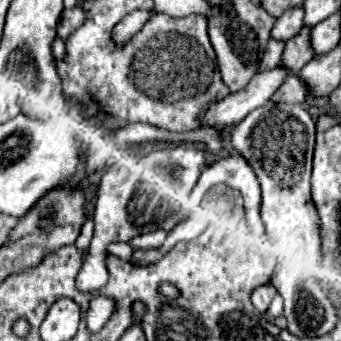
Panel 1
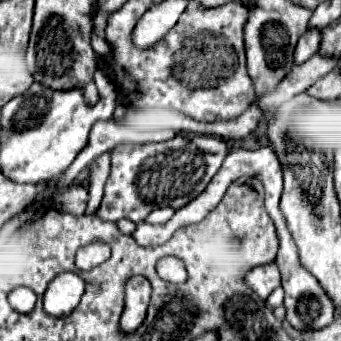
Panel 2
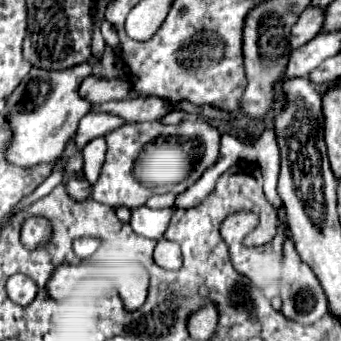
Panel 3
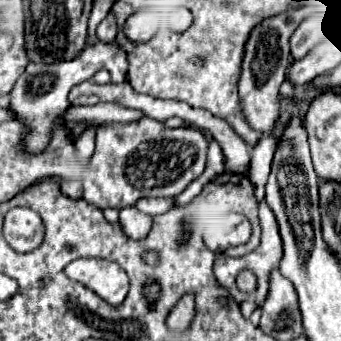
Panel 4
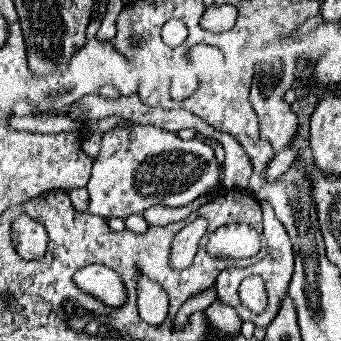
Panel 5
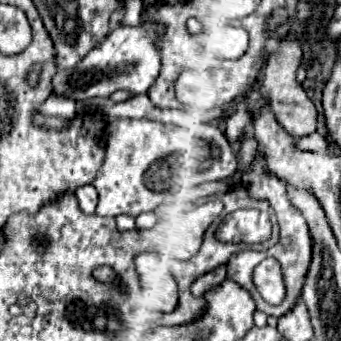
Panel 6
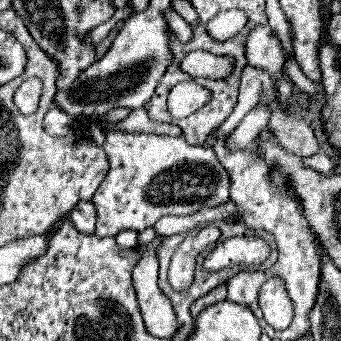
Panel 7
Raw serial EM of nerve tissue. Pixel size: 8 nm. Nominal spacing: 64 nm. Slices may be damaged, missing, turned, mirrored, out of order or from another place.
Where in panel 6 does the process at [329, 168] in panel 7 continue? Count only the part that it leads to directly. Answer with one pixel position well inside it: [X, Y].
[313, 143]

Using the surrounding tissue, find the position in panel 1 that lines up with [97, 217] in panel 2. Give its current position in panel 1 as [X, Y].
[91, 242]

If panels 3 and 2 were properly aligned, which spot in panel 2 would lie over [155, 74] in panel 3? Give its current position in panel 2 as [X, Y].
[160, 86]

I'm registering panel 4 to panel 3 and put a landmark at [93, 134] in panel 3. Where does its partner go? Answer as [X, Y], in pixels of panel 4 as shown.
[83, 134]

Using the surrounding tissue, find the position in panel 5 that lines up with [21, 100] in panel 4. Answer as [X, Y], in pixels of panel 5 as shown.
[27, 108]

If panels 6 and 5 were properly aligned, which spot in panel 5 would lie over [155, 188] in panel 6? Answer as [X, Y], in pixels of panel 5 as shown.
[146, 188]

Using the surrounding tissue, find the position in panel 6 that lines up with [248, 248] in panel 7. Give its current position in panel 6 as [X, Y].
[249, 225]

